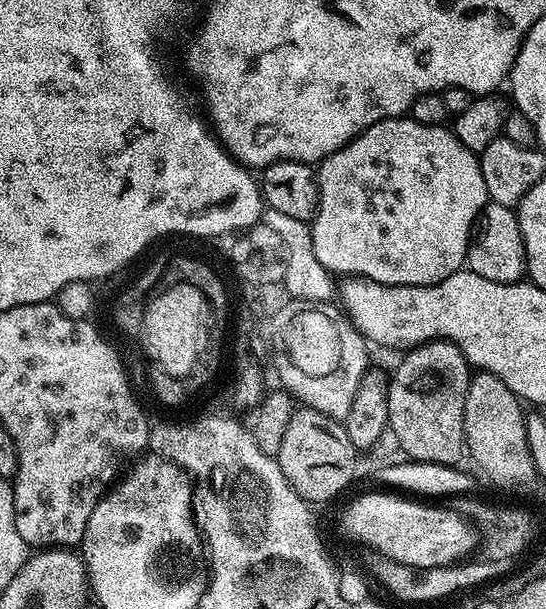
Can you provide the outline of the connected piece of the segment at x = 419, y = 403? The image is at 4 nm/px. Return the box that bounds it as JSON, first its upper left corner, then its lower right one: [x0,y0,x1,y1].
[387,340,473,465]

